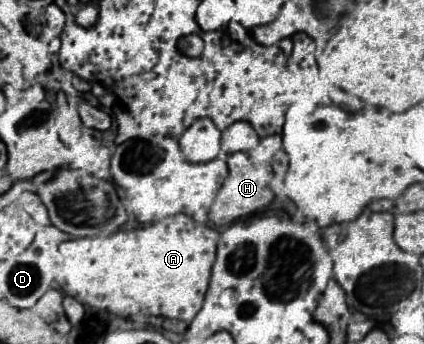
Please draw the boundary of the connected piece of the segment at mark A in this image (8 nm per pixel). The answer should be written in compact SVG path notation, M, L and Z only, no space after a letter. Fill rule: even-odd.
M174 214L146 223L142 228L121 229L100 238L66 240L58 246L60 254L64 256L64 292L86 306L102 308L122 318L144 314L192 322L192 318L200 312L204 294L208 290L218 238L220 234L214 228L198 224L186 214Z

